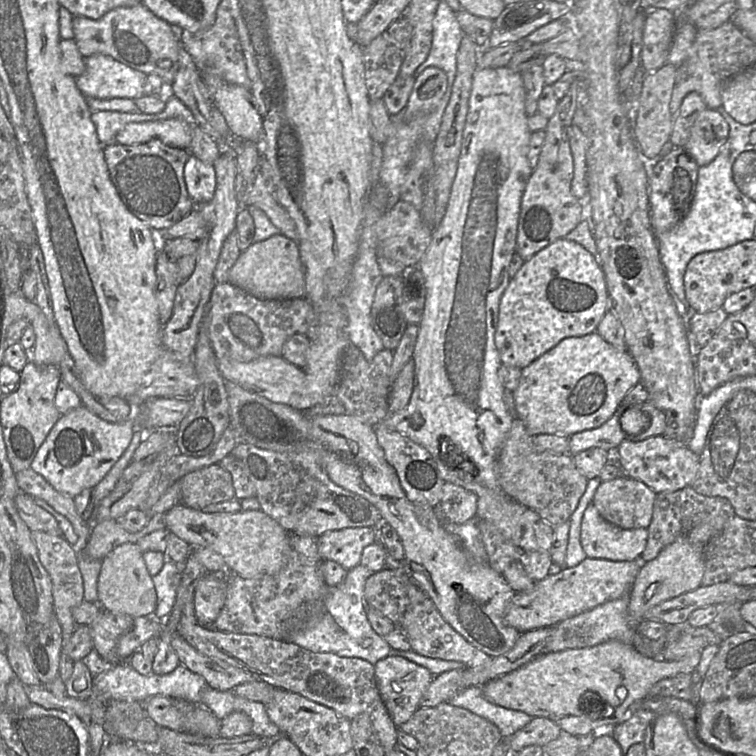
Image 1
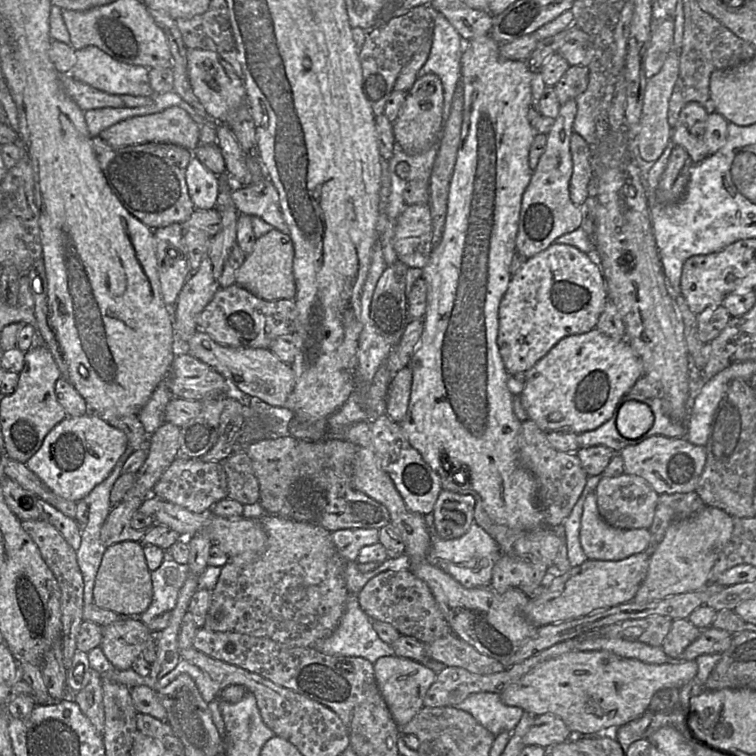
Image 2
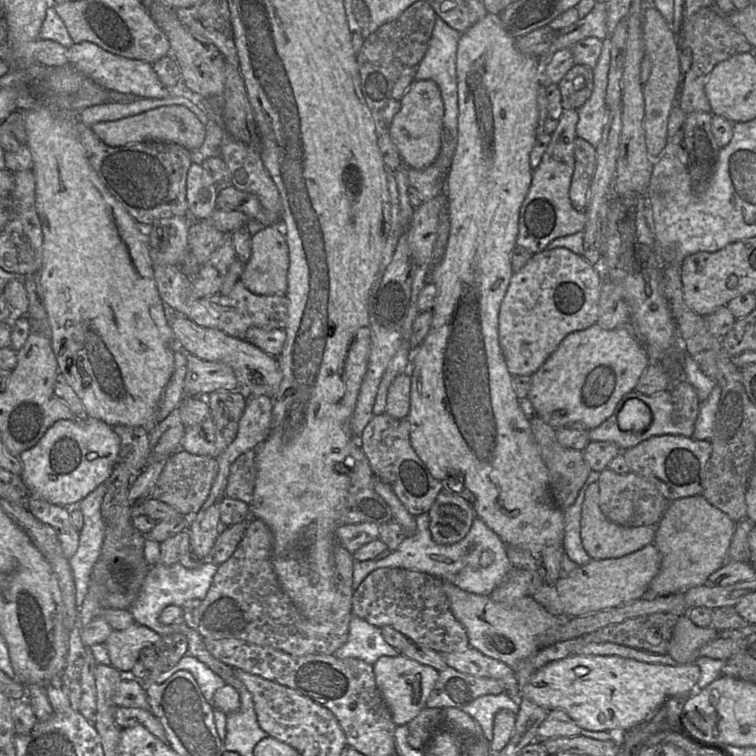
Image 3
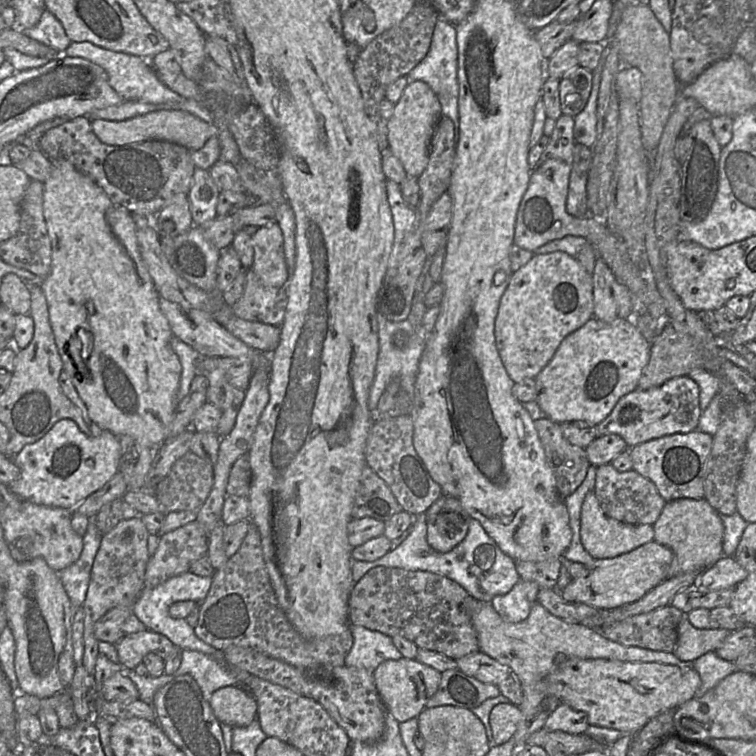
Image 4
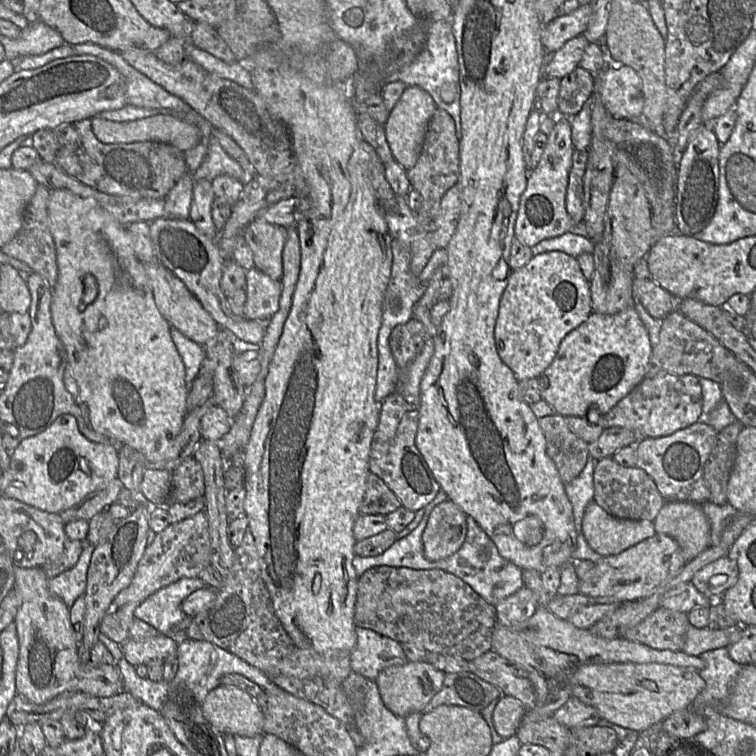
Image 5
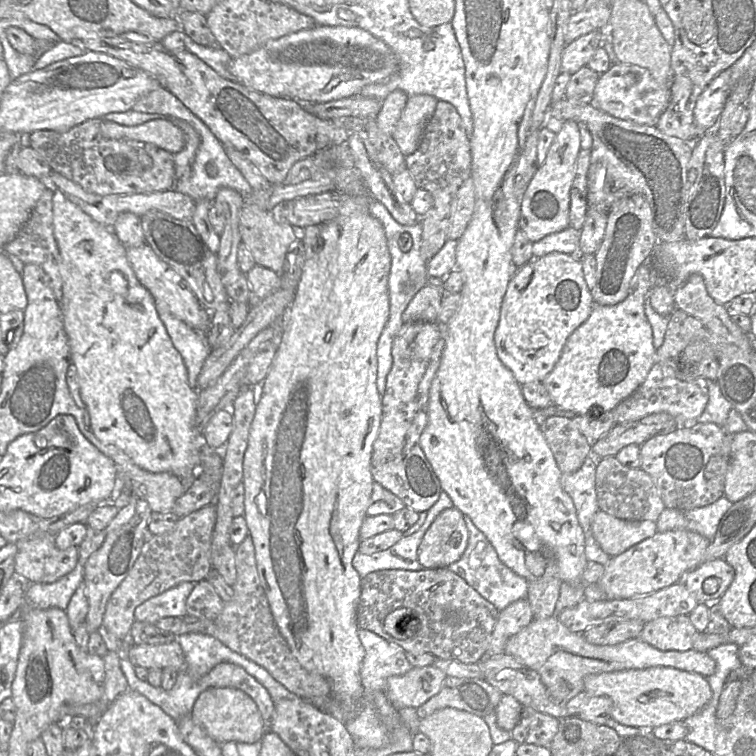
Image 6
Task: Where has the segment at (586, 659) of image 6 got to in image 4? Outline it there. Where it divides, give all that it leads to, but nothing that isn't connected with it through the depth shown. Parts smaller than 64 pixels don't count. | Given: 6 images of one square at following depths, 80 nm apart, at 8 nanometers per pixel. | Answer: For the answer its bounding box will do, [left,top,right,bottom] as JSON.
[463,595,693,750]

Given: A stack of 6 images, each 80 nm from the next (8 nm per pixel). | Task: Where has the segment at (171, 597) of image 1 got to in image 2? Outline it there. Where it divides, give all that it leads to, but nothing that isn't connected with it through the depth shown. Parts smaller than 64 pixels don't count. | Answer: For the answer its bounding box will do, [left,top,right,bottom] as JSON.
[138,551,189,624]

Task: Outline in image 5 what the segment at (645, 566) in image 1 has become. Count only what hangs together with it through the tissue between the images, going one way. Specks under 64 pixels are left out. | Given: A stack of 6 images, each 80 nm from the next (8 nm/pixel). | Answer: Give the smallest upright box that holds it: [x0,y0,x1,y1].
[653,501,711,562]

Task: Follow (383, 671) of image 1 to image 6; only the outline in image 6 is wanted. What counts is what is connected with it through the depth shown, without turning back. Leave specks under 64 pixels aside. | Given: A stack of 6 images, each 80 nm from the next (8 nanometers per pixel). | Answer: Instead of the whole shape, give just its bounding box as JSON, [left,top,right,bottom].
[385,665,446,710]

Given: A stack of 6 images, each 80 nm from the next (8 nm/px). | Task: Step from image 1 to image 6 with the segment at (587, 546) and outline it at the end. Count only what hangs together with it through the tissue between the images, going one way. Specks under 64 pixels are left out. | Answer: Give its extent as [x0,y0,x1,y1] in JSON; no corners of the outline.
[591,510,657,556]

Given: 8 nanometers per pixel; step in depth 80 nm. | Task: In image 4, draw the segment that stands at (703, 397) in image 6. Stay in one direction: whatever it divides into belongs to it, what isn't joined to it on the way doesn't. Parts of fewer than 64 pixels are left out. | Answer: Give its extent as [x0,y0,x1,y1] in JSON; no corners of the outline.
[596,375,702,450]

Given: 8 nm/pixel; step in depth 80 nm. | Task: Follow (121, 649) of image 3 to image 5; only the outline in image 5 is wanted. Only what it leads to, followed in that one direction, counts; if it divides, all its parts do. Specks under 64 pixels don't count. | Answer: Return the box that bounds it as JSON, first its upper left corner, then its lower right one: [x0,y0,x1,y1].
[120,634,179,667]

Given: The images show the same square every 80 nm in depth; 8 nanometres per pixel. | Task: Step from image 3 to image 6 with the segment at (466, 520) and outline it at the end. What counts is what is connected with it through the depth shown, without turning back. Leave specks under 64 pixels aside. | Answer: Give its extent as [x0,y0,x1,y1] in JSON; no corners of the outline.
[417,507,468,569]

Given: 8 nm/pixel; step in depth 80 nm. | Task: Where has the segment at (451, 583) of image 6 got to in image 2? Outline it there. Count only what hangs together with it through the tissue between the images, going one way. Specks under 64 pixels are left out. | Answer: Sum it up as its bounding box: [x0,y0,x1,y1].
[357,570,452,644]

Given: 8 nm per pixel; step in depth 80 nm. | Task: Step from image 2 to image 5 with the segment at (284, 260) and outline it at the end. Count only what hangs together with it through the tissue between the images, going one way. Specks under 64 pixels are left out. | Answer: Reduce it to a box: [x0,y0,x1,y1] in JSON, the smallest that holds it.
[243,217,288,281]

